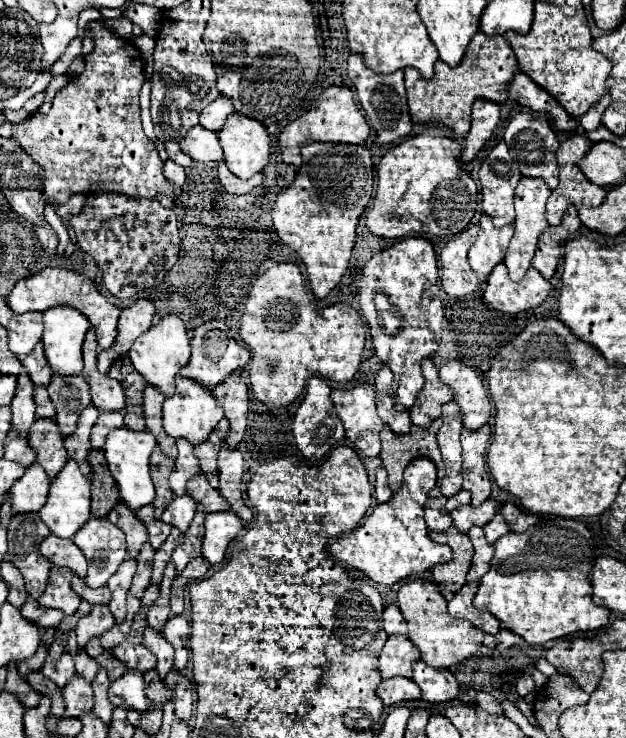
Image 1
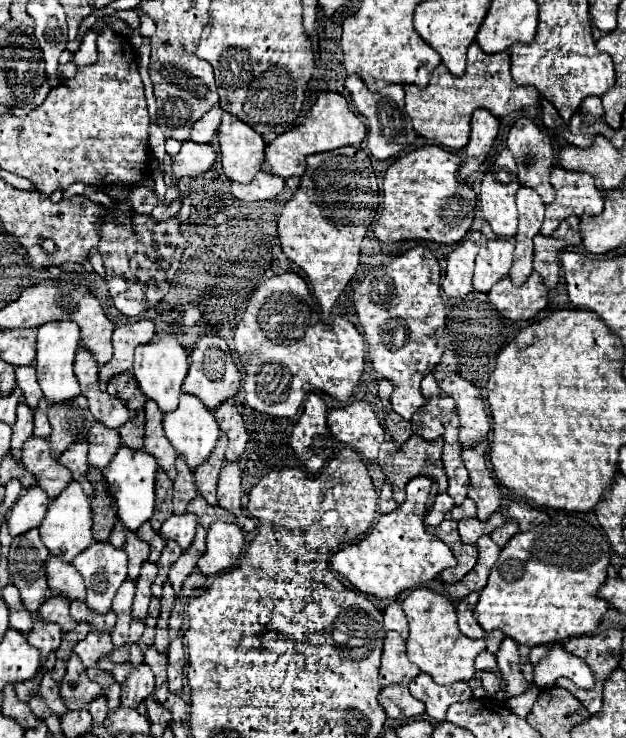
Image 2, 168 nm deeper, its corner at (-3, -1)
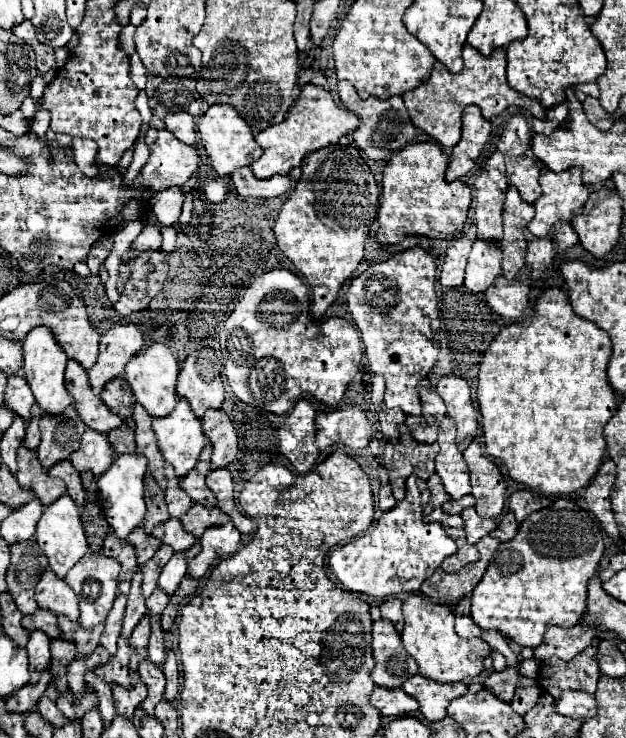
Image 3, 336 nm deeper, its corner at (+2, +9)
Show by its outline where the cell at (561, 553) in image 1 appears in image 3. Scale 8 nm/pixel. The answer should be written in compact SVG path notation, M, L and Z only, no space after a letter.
M568 498L530 514L516 536L498 546L490 566L472 592L472 620L482 628L496 628L520 646L542 644L548 626L574 626L586 614L588 580L598 574L604 554L600 522Z

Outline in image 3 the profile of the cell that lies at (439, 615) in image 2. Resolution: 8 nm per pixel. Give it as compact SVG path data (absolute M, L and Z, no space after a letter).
M416 592L404 600L404 630L402 642L406 652L416 660L418 672L422 676L434 678L438 682L456 682L478 676L484 666L482 660L488 656L490 646L482 638L460 638L454 630L454 612L450 606L430 602L424 594Z

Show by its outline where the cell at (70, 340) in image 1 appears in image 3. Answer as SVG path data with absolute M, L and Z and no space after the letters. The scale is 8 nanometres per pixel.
M36 326L24 338L24 376L34 392L38 406L46 414L62 414L62 410L72 402L72 396L70 396L70 392L66 388L66 380L64 380L66 362L68 362L68 356L48 326Z

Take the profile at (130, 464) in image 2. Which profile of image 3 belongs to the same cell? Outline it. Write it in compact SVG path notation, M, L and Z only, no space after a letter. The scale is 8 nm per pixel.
M120 454L112 462L112 466L98 478L98 490L100 490L100 506L104 510L104 516L118 538L126 538L136 526L142 524L146 514L146 488L144 488L144 474L148 470L148 462L142 454Z

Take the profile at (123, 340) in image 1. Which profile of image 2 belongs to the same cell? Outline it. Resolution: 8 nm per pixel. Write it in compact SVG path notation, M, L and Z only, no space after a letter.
M139 320L133 324L123 324L113 332L113 360L99 368L99 388L105 390L107 380L123 374L133 364L133 350L139 344L153 342L155 326L151 320Z

